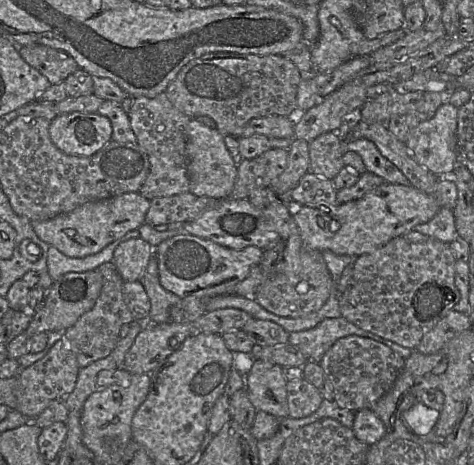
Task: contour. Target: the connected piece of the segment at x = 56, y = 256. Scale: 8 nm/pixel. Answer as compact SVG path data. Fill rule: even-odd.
M119 238L101 251L81 258L66 256L50 245L47 259L48 273L54 281L57 281L66 273L95 270L103 263L112 262L114 251L120 243Z

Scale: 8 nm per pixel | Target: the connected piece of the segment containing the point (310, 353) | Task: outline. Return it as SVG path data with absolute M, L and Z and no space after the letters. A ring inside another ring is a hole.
M342 316L327 318L311 329L290 333L288 344L297 347L307 361L320 363L325 353L337 340L349 335L366 337L383 343L404 359L408 358L414 350L417 350L401 346L377 334L361 329Z

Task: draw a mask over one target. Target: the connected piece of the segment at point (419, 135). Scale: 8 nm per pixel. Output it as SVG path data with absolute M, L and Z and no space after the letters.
M445 101L435 115L420 122L406 145L418 164L438 177L450 176L457 160L458 108Z

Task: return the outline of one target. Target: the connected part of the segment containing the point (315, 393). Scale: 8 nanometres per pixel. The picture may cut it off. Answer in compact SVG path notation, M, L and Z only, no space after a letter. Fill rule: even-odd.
M303 379L287 381L288 411L291 418L303 418L314 413L321 405L320 391Z

